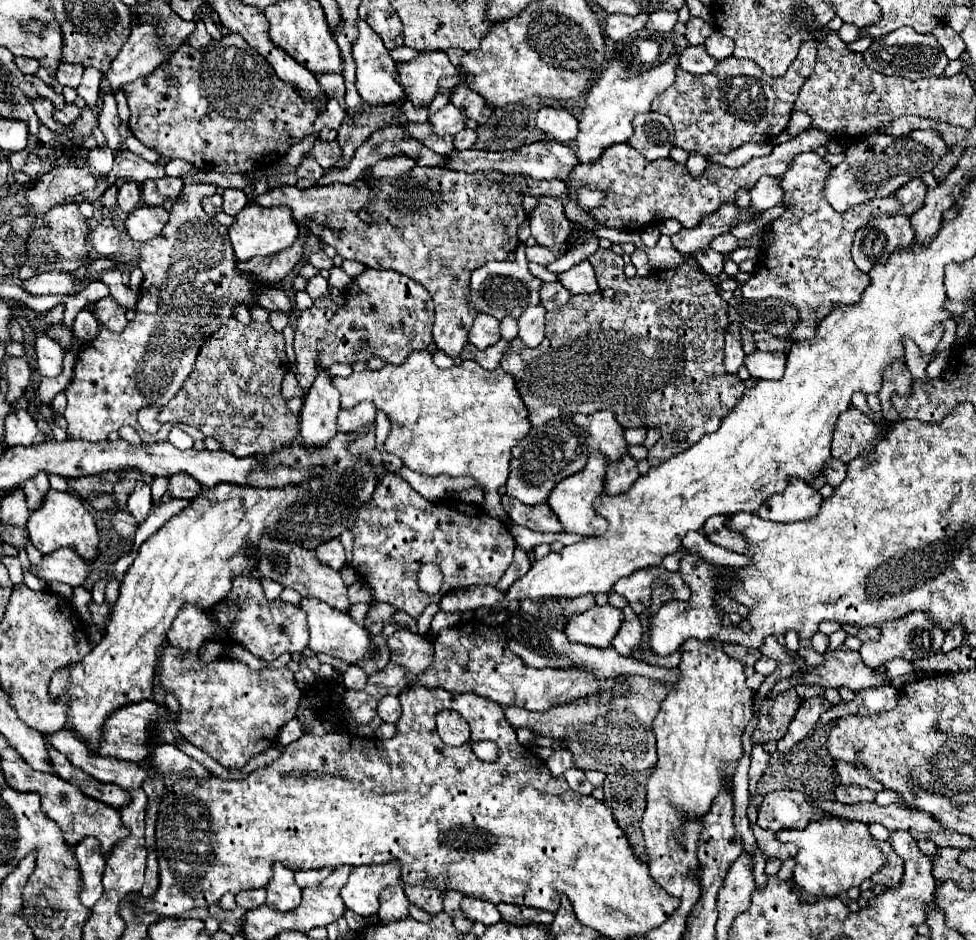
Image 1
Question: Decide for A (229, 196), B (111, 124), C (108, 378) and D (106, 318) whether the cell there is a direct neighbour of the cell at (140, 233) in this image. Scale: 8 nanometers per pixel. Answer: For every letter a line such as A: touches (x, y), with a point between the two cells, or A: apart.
A: apart
B: apart
C: touches (160, 230)
D: apart

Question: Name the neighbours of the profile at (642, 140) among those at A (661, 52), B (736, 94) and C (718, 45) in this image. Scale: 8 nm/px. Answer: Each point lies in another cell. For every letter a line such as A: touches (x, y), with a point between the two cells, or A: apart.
A: touches (631, 123)
B: touches (670, 121)
C: apart

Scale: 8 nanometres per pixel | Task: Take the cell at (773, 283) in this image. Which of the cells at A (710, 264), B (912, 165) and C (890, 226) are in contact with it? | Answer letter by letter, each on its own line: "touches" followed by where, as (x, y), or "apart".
A: apart
B: touches (859, 203)
C: touches (861, 227)

